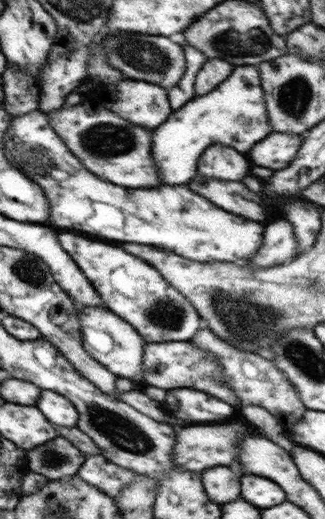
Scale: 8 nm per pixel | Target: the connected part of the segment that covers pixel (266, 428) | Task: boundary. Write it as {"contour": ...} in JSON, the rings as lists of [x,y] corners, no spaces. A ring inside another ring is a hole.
{"contour":[[[247,405],[247,407],[241,407],[241,415],[243,415],[263,437],[271,439],[273,443],[281,445],[285,451],[291,453],[293,441],[287,441],[287,437],[283,435],[283,427],[277,423],[277,419],[266,409],[258,405]]]}

